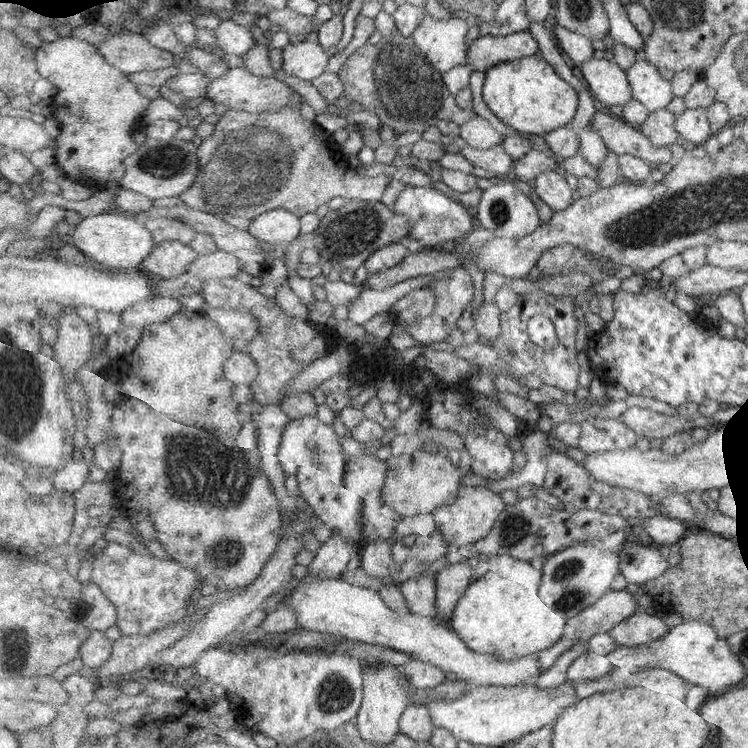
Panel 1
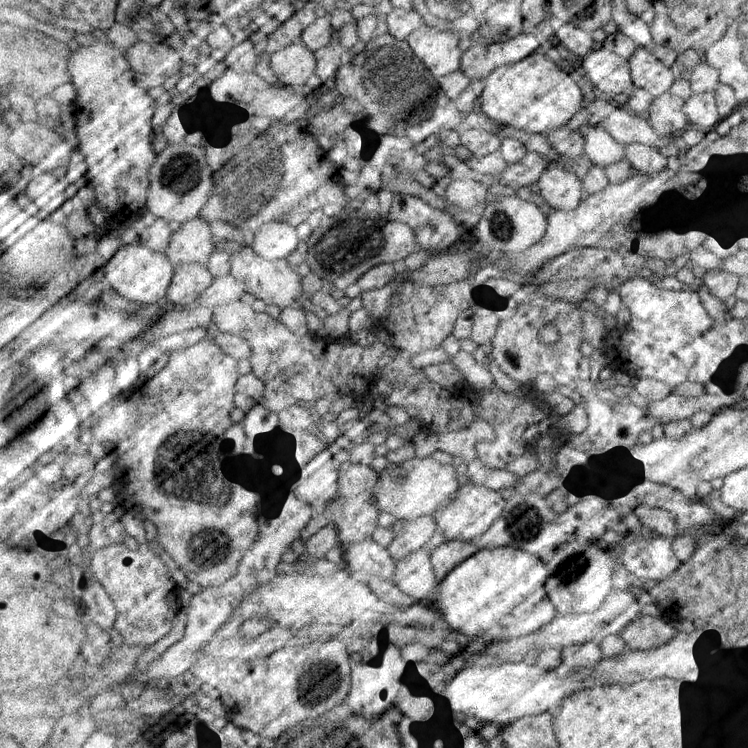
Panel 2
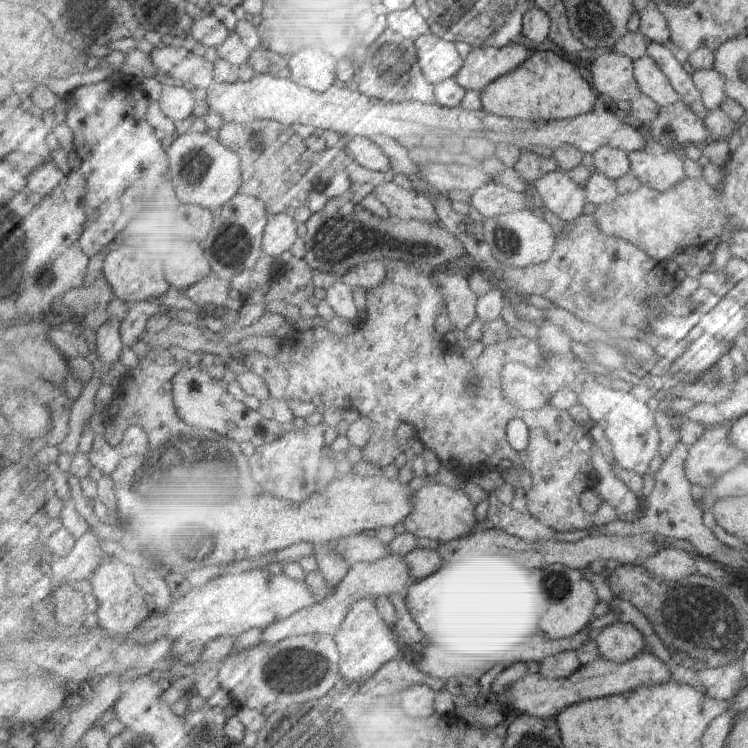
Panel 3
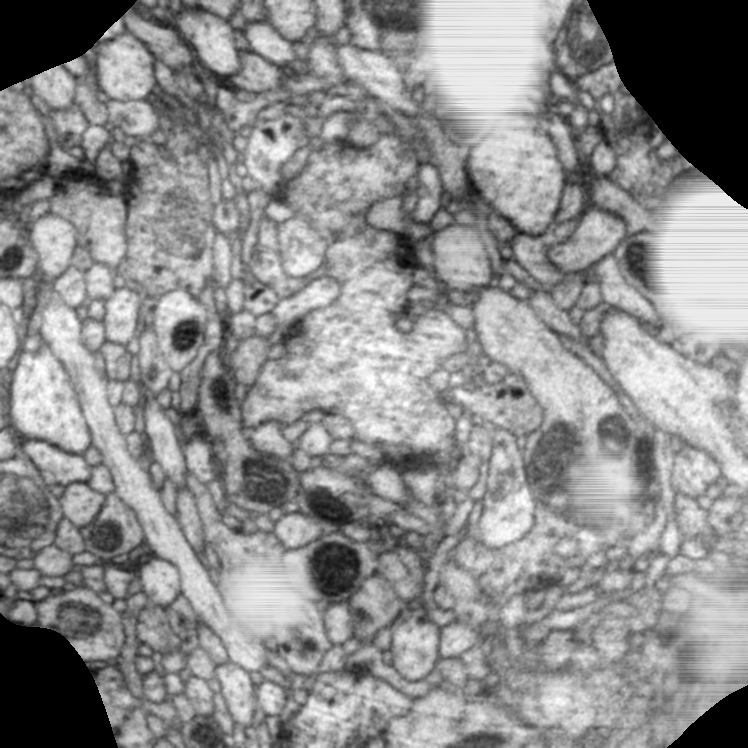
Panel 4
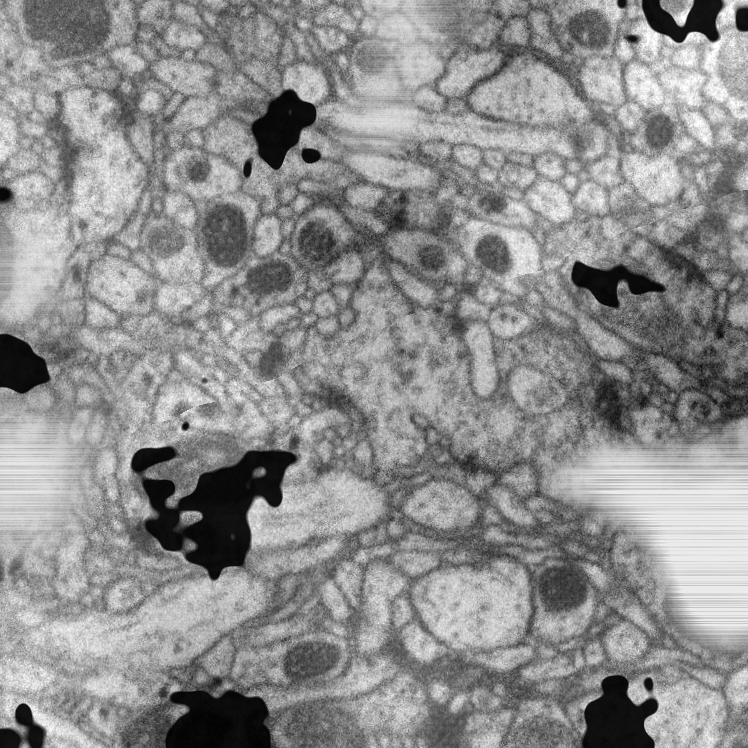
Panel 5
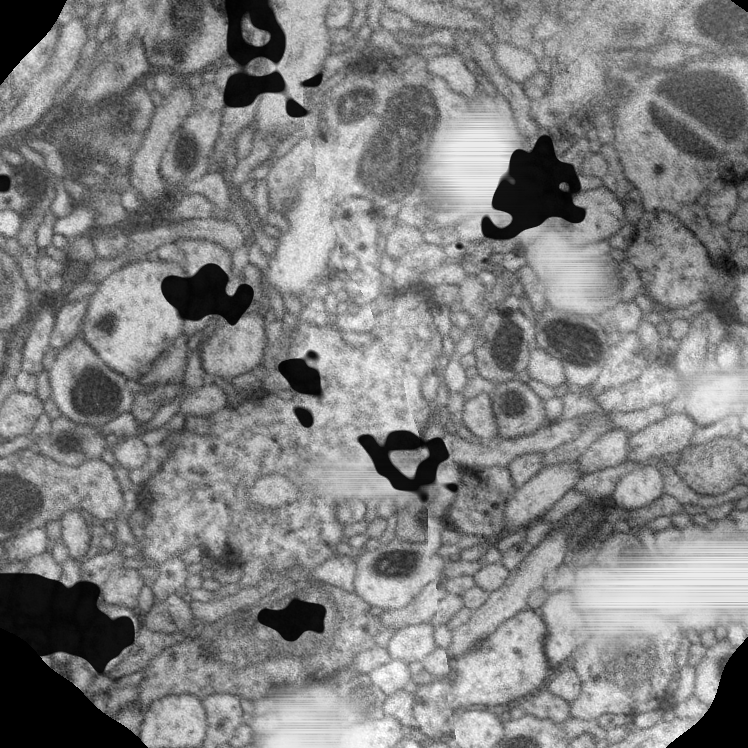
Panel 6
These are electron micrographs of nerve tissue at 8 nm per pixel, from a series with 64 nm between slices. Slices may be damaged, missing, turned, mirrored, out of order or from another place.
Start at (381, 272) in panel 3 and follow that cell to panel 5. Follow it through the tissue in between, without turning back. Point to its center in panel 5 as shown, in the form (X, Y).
(349, 269)

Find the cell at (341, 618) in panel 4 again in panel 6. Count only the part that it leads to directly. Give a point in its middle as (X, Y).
(624, 319)

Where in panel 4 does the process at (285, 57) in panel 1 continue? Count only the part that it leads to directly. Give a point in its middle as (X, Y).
(159, 576)

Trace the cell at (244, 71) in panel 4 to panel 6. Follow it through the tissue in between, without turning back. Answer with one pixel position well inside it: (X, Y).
(122, 584)

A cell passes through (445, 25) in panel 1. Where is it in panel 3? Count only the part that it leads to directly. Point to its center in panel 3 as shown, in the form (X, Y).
(440, 59)

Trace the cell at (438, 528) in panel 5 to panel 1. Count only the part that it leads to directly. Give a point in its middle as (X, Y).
(472, 517)

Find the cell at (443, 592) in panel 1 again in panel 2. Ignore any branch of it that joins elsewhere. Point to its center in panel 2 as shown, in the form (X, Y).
(450, 554)

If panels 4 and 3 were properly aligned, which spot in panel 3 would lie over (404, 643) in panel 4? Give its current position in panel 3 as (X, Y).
(140, 268)

